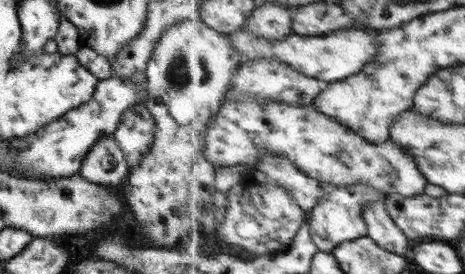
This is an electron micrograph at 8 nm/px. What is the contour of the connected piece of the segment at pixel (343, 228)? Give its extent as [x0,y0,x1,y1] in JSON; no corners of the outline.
[307,184,390,254]

